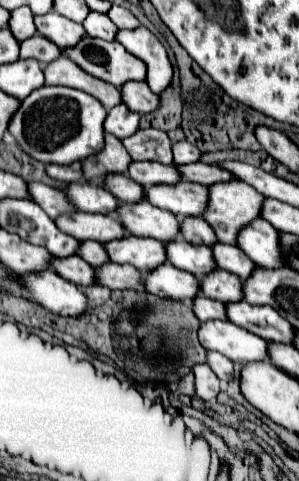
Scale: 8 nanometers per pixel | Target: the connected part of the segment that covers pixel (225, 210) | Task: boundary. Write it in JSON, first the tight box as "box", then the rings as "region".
{"box":[204,182,264,244],"region":[[[220,182],[210,186],[210,204],[204,218],[214,228],[218,242],[238,244],[238,234],[252,220],[260,218],[264,196],[244,182]]]}

